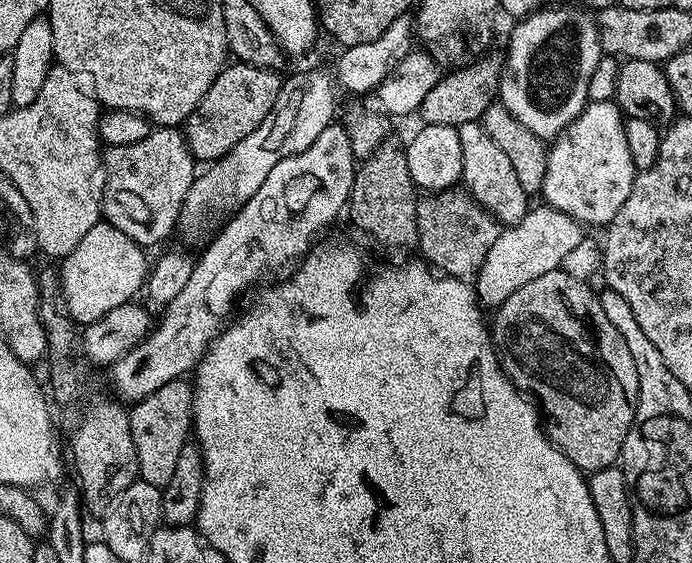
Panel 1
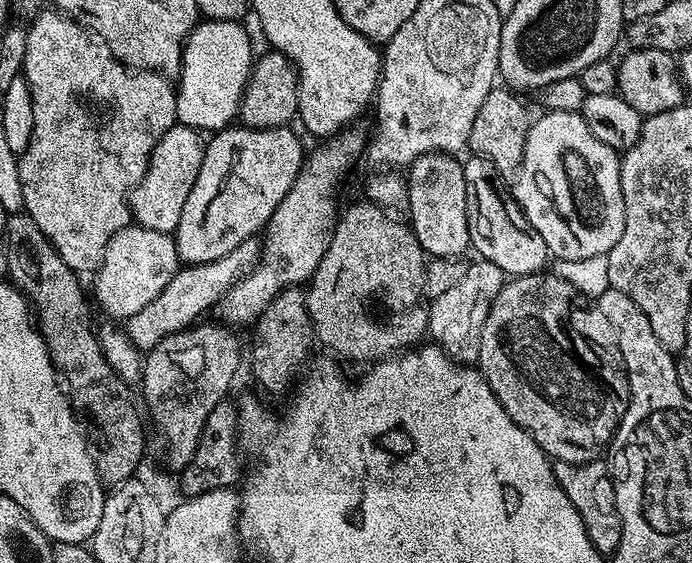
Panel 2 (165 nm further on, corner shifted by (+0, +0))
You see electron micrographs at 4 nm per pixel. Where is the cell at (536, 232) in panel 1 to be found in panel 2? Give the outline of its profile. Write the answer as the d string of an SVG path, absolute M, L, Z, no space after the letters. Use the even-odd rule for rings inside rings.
M473 259L468 269L461 271L456 284L444 294L431 297L428 306L428 331L431 343L441 348L449 360L465 366L472 366L480 358L480 335L482 326L490 314L494 298L504 289L506 277L494 262Z

